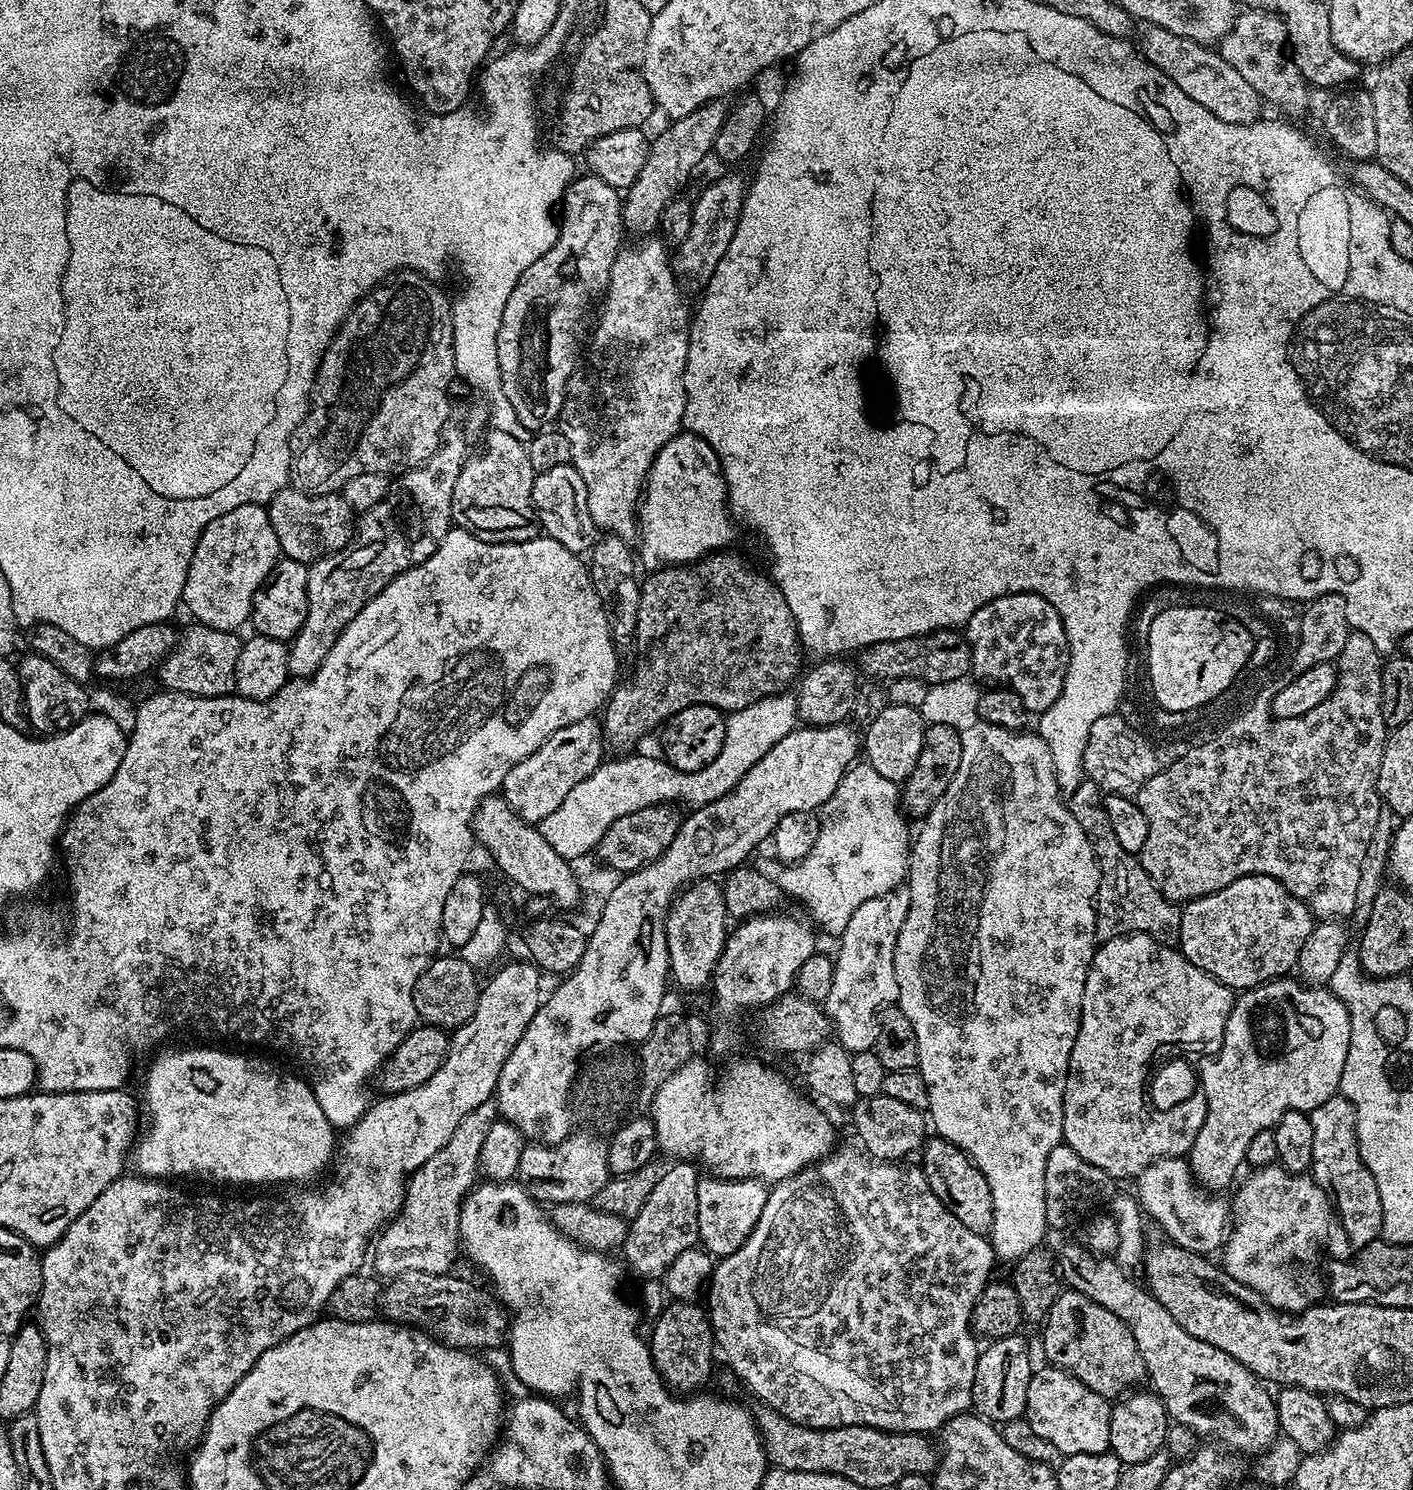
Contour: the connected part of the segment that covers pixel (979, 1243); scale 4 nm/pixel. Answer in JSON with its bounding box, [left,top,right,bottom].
[706,1151,997,1433]

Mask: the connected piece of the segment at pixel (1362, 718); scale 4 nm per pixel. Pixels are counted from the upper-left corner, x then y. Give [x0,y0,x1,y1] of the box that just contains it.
[1135,592,1390,922]

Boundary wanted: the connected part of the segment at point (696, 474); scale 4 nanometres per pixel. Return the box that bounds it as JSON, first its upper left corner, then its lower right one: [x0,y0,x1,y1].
[638,430,737,570]

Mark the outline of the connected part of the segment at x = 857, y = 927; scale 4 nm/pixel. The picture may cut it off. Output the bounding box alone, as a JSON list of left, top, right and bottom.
[822,886,910,1052]

